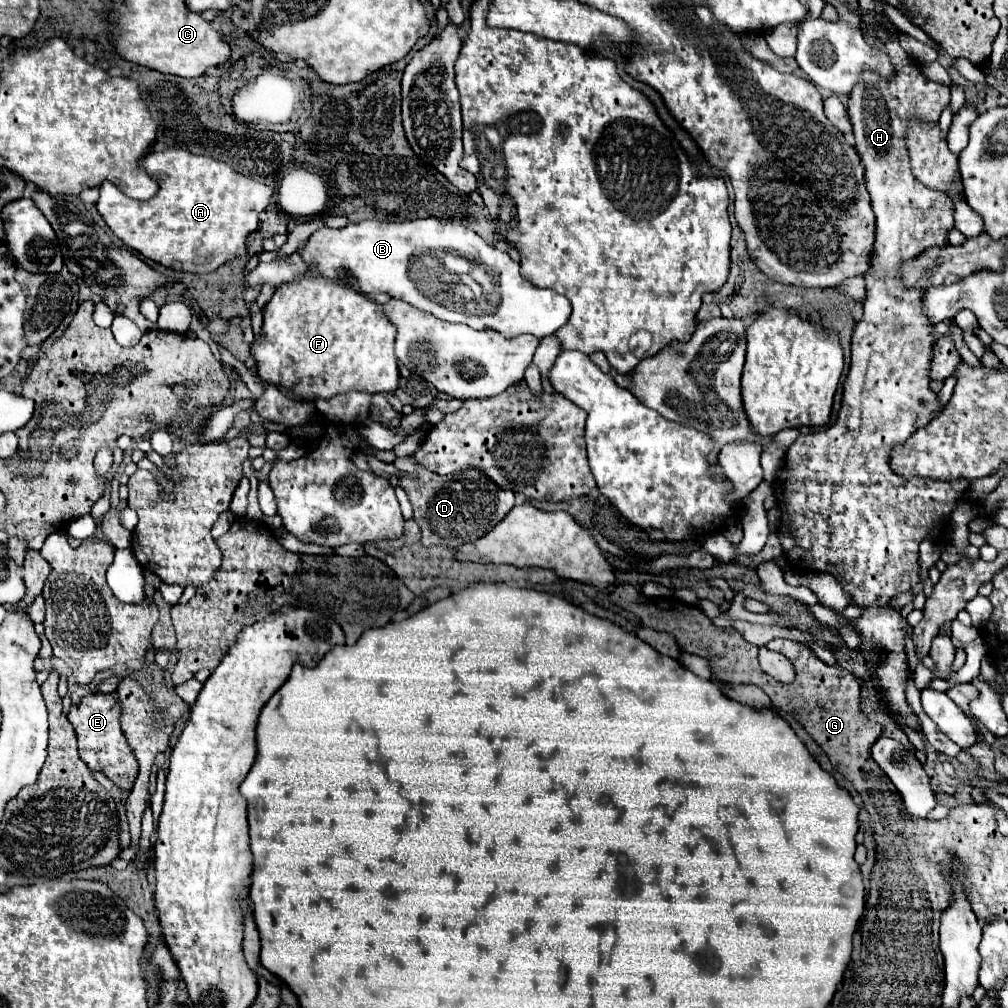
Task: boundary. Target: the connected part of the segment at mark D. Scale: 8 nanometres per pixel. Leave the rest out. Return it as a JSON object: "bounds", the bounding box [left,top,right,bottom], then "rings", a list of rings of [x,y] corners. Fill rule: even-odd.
{"bounds":[399,462,515,548],"rings":[[[415,462],[415,474],[401,474],[403,476],[399,478],[399,486],[409,496],[415,522],[419,524],[423,534],[423,546],[441,544],[447,548],[459,548],[467,542],[475,542],[481,538],[481,500],[485,500],[485,532],[493,530],[515,504],[513,492],[497,486],[479,468],[465,468],[449,476],[439,476]]]}

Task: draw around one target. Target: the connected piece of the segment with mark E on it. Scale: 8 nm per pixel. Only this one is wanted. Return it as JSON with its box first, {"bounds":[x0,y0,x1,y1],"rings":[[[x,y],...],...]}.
{"bounds":[67,692,139,790],"rings":[[[113,692],[113,694],[89,694],[89,696],[85,696],[79,706],[71,706],[71,712],[67,718],[77,732],[81,760],[91,770],[101,770],[107,778],[117,782],[121,788],[129,790],[137,778],[139,766],[137,766],[137,760],[135,760],[127,740],[125,740],[125,734],[121,732],[119,716],[121,716],[121,708],[117,702],[117,694]]]}

